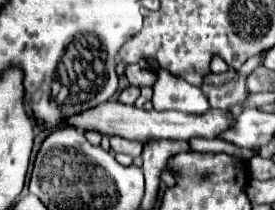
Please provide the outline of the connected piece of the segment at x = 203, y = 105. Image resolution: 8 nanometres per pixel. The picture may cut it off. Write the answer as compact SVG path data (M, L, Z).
M165 69L157 71L153 91L153 107L157 111L175 109L183 113L205 113L209 109L209 101L199 87L189 85L185 79L175 77Z

